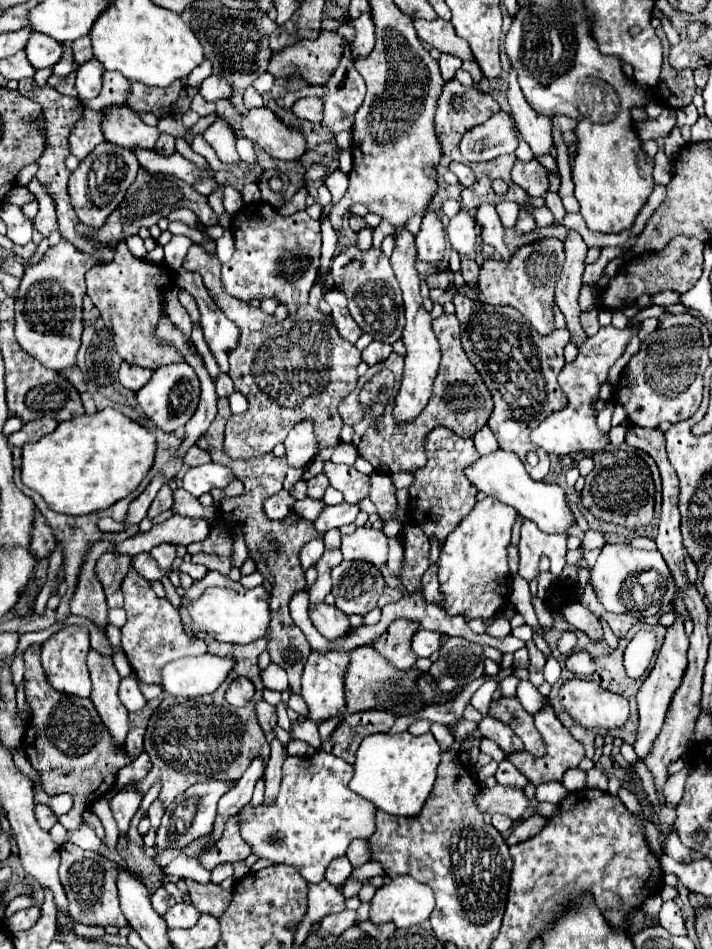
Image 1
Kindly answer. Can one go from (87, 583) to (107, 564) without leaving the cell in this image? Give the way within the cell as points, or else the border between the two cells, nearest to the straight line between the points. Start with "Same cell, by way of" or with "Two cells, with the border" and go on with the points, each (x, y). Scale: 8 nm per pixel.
Two cells, with the border (109, 608), (102, 584), (98, 581), (98, 579), (96, 579), (96, 561), (98, 561), (98, 559), (100, 559), (100, 557), (104, 553), (112, 551)

